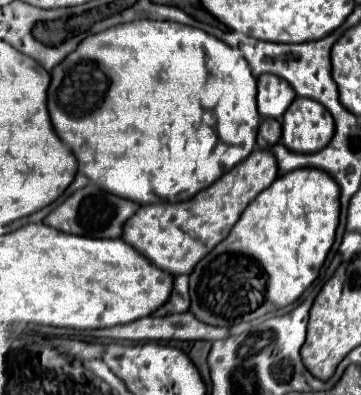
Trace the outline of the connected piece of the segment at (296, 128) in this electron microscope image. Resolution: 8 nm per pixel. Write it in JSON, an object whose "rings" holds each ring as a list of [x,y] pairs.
{"rings":[[[296,98],[282,116],[282,144],[294,152],[318,152],[334,134],[334,118],[310,98]]]}

